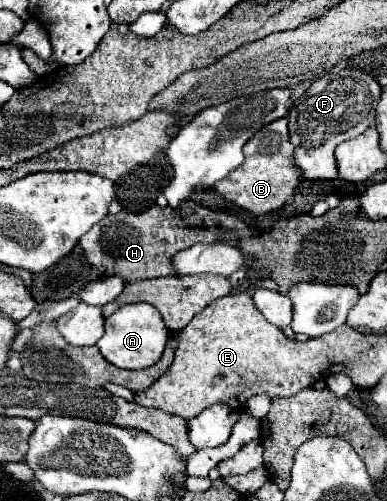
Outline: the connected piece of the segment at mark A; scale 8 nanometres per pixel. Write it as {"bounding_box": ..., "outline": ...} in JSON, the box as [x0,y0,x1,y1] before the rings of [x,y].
{"bounding_box":[96,304,168,370],"outline":[[[128,304],[106,318],[106,332],[96,342],[96,346],[100,354],[116,368],[142,370],[142,368],[150,368],[160,360],[166,340],[168,340],[166,324],[160,312],[152,304]]]}

